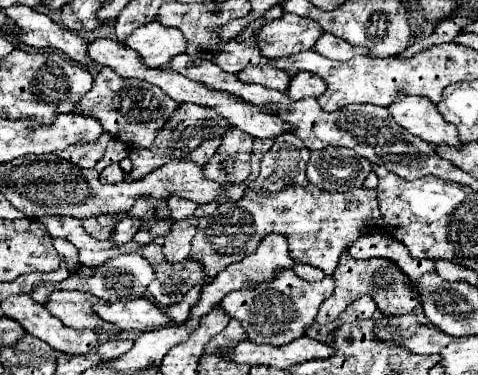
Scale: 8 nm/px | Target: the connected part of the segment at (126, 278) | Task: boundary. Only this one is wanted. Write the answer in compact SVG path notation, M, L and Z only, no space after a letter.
M128 253L128 255L116 255L116 257L110 257L104 265L100 267L88 267L88 265L82 265L78 271L72 271L68 275L68 279L60 281L60 283L44 283L44 285L36 285L32 291L30 291L30 297L40 303L40 305L46 305L48 303L48 297L52 291L88 291L104 301L124 301L124 299L136 299L136 297L144 297L146 295L146 289L148 285L156 279L156 273L152 269L152 265L138 253Z

